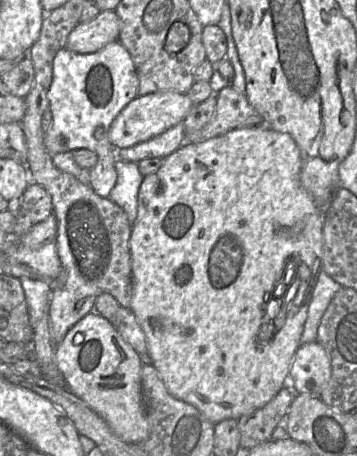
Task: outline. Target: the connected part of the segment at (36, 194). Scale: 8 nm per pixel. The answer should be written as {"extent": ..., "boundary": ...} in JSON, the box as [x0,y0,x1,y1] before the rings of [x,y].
{"extent":[17,181,53,225],"boundary":[[[30,181],[28,187],[19,198],[17,215],[28,216],[33,225],[39,224],[53,213],[52,199],[46,189]]]}

